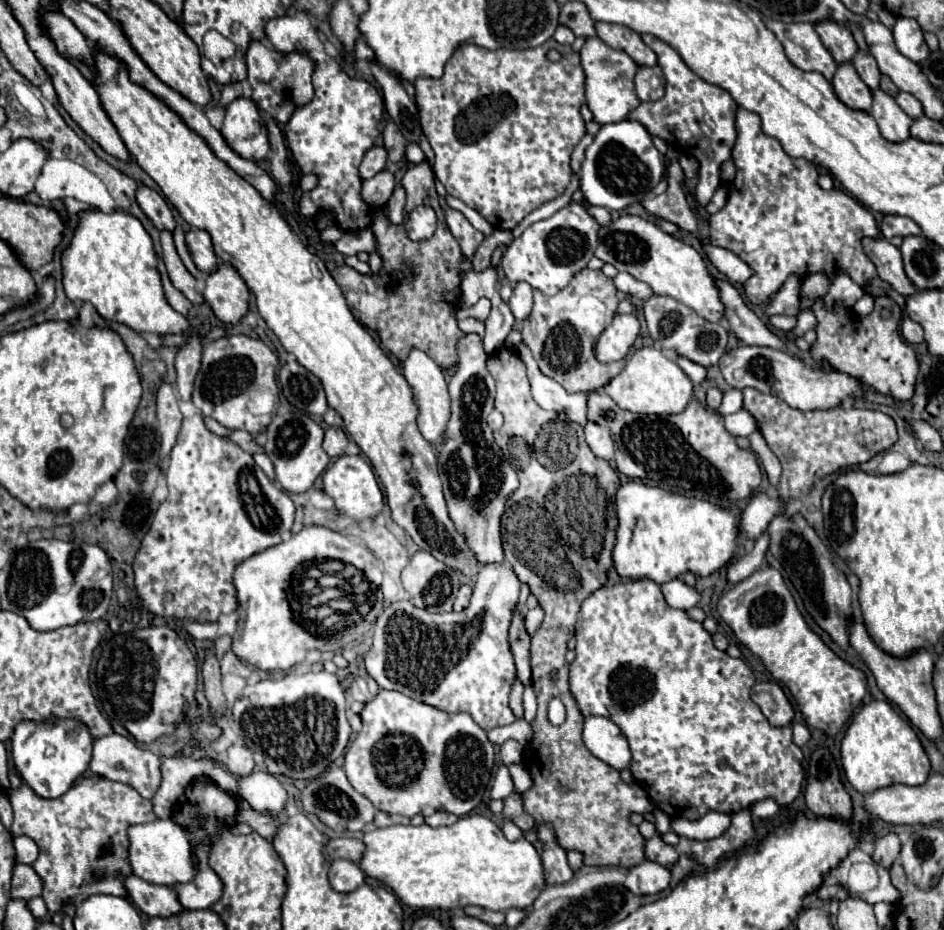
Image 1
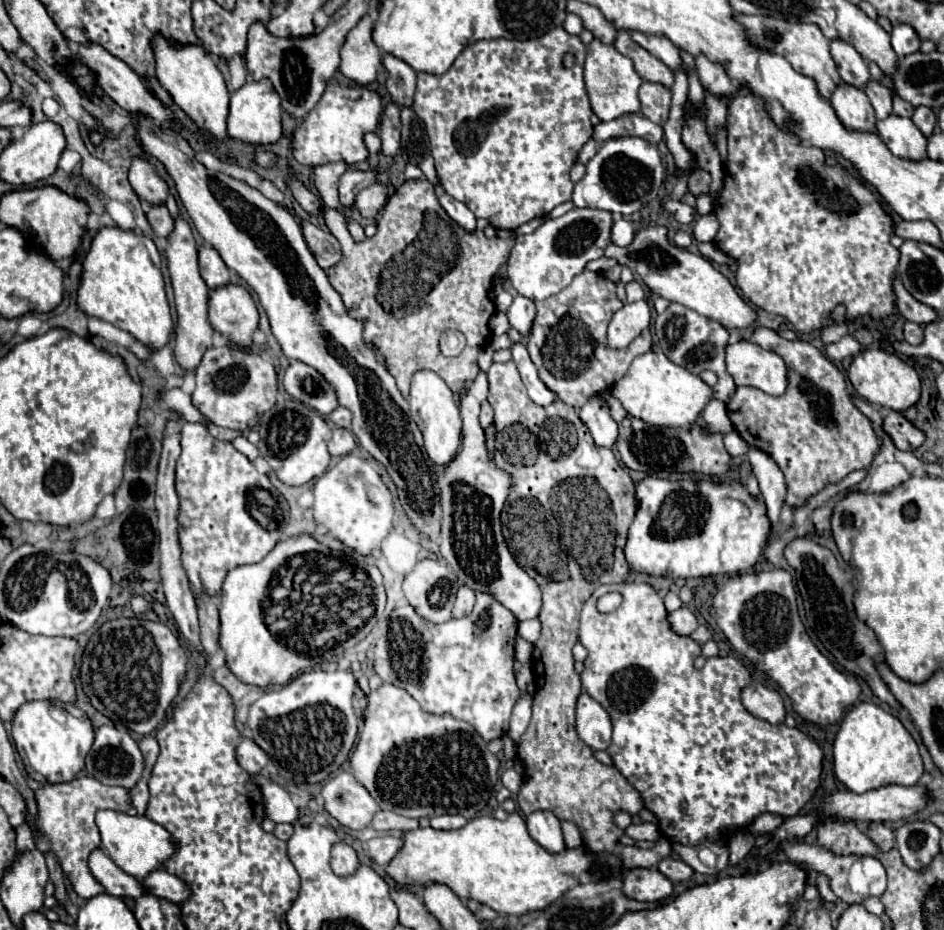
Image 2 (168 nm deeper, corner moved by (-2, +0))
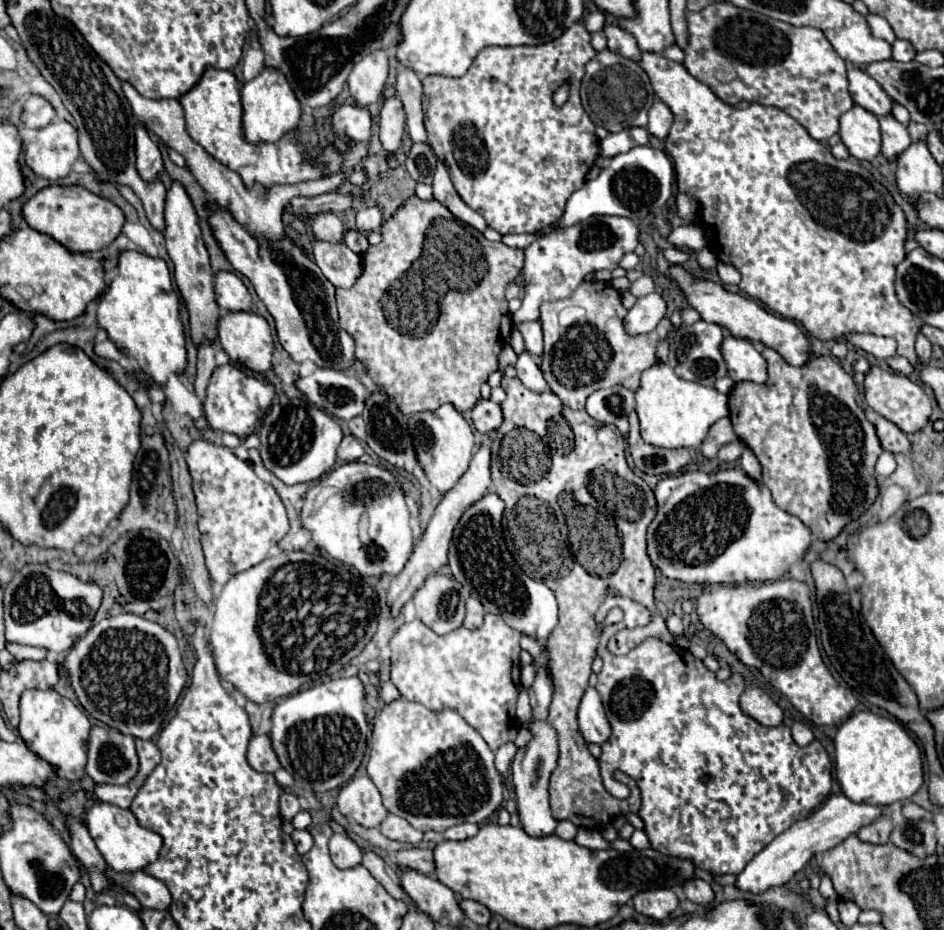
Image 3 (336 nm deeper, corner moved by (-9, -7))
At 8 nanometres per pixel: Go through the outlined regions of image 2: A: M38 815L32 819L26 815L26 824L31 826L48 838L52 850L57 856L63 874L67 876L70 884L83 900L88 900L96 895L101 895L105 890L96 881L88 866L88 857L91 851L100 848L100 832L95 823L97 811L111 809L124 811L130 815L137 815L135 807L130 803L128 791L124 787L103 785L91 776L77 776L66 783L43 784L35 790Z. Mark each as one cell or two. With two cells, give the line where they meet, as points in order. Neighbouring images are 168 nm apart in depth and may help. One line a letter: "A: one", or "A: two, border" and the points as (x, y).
A: one

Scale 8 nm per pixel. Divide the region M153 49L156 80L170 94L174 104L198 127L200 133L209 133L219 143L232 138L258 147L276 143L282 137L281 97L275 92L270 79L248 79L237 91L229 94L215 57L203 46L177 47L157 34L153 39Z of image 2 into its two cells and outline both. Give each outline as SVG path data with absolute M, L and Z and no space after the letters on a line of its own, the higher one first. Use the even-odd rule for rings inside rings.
M159 34L154 36L153 49L156 63L156 80L170 94L174 104L184 111L186 117L198 127L200 133L209 133L219 143L225 143L229 139L229 135L227 135L227 118L231 94L229 94L224 77L216 65L215 57L208 53L203 46L184 45L183 47L177 47Z
M266 77L262 80L248 79L242 87L231 94L227 118L227 135L229 138L247 144L263 147L279 141L283 135L281 97L274 90L274 85Z

